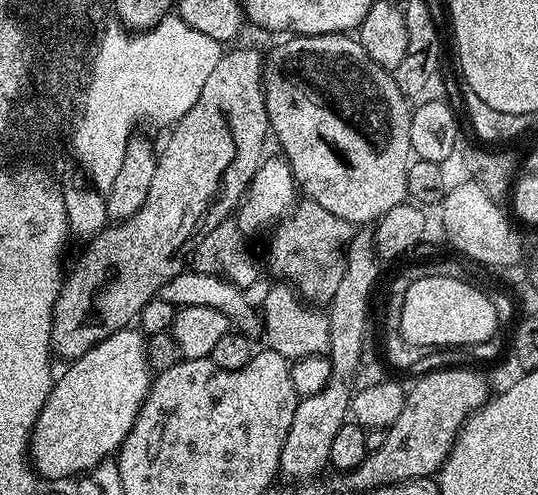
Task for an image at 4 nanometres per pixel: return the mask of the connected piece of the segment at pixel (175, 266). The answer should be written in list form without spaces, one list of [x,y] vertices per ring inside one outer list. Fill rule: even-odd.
[[[230,48],[218,59],[218,65],[214,67],[207,76],[206,83],[202,83],[201,94],[194,103],[194,107],[190,107],[186,111],[186,115],[175,122],[172,134],[168,137],[168,142],[164,145],[164,150],[159,150],[156,159],[156,170],[152,176],[150,189],[146,195],[146,199],[142,203],[142,207],[135,213],[133,217],[125,217],[119,223],[112,223],[104,229],[103,232],[97,234],[87,242],[86,247],[80,253],[80,258],[72,265],[72,270],[67,270],[66,276],[63,278],[60,287],[60,297],[56,301],[56,312],[52,318],[52,348],[51,352],[56,353],[60,357],[65,357],[65,362],[71,363],[76,358],[86,355],[86,351],[94,348],[99,341],[105,341],[110,335],[114,335],[120,329],[127,329],[139,318],[140,313],[144,309],[145,303],[153,300],[159,294],[160,289],[170,283],[170,279],[174,279],[174,275],[185,272],[186,262],[189,260],[189,250],[193,248],[194,238],[197,236],[196,228],[200,225],[200,220],[208,213],[208,204],[212,201],[212,196],[220,189],[220,214],[221,218],[233,216],[234,210],[241,204],[242,198],[248,191],[248,185],[252,182],[253,175],[256,174],[256,168],[260,165],[262,158],[265,156],[264,140],[269,140],[270,126],[268,123],[268,112],[266,111],[266,103],[264,102],[264,57],[256,49],[232,49]]]

